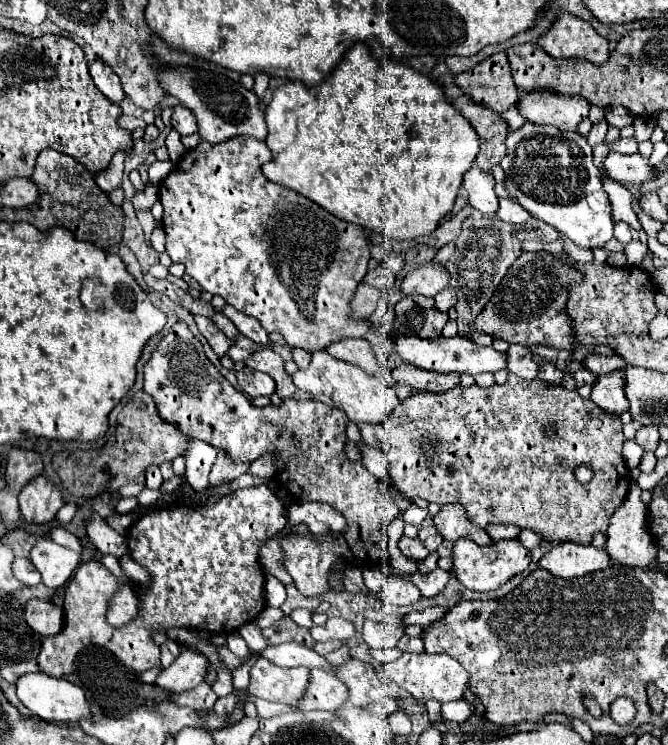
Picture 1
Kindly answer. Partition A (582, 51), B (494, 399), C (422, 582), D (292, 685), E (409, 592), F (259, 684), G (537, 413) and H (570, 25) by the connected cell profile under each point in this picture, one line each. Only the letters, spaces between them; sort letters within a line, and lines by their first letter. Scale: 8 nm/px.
A H
B G
C
D F
E

